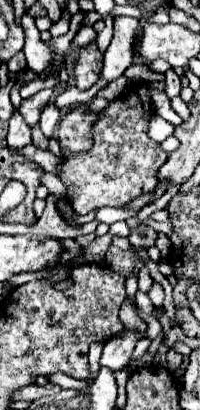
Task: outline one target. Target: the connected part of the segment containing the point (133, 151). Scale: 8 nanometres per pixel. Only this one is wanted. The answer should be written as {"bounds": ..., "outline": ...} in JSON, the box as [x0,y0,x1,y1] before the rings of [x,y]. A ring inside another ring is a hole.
{"bounds":[59,84,169,214],"outline":[[[139,84],[139,94],[137,88],[133,88],[105,108],[103,118],[93,126],[91,150],[63,158],[59,180],[65,184],[67,200],[77,214],[89,214],[103,206],[127,206],[137,196],[155,190],[157,172],[169,154],[147,136],[151,114],[147,84]],[[137,96],[141,106],[137,106]]]}

